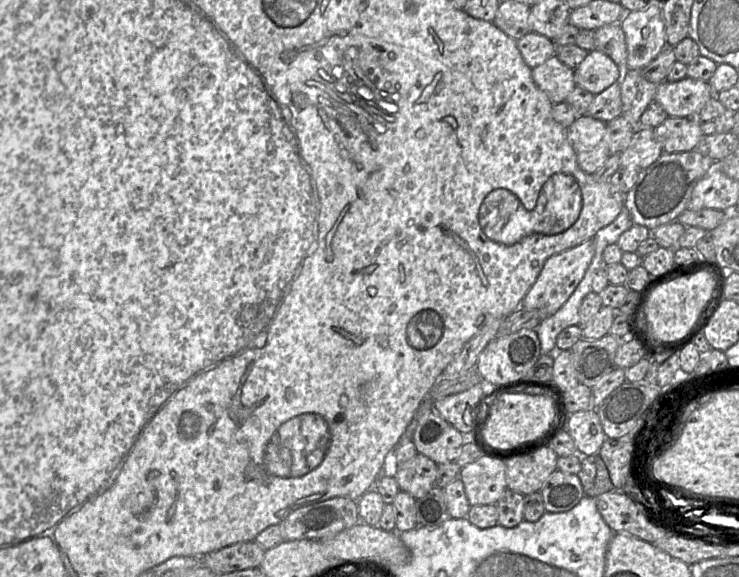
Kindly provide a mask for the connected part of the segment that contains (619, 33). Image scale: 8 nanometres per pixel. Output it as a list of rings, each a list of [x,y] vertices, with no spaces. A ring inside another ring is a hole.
[[[620,22],[604,25],[595,30],[595,46],[613,59],[622,69],[628,70],[625,33]]]

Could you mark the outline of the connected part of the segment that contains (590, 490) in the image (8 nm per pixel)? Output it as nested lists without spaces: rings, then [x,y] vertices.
[[[599,454],[582,456],[582,467],[577,474],[584,491],[584,495],[597,497],[614,488],[609,471]]]

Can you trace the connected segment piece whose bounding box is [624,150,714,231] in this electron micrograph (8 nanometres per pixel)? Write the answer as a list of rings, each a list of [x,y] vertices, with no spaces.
[[[697,150],[663,152],[653,164],[639,170],[635,185],[624,195],[624,205],[632,222],[653,231],[661,225],[677,221],[679,215],[687,209],[695,185],[705,176],[713,162],[713,159]]]

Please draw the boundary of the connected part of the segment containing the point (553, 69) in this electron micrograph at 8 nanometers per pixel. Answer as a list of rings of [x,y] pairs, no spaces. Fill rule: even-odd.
[[[556,55],[532,68],[532,77],[553,104],[564,102],[576,87],[574,69],[563,64]]]

